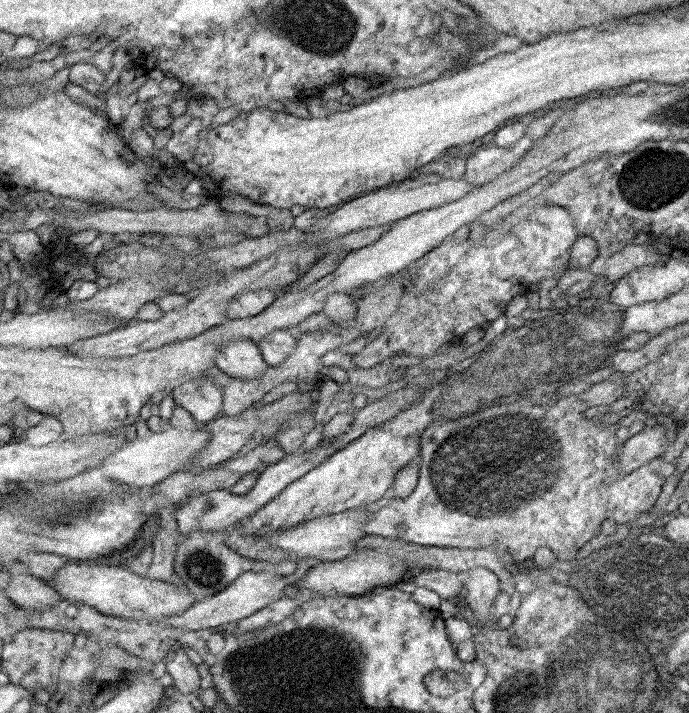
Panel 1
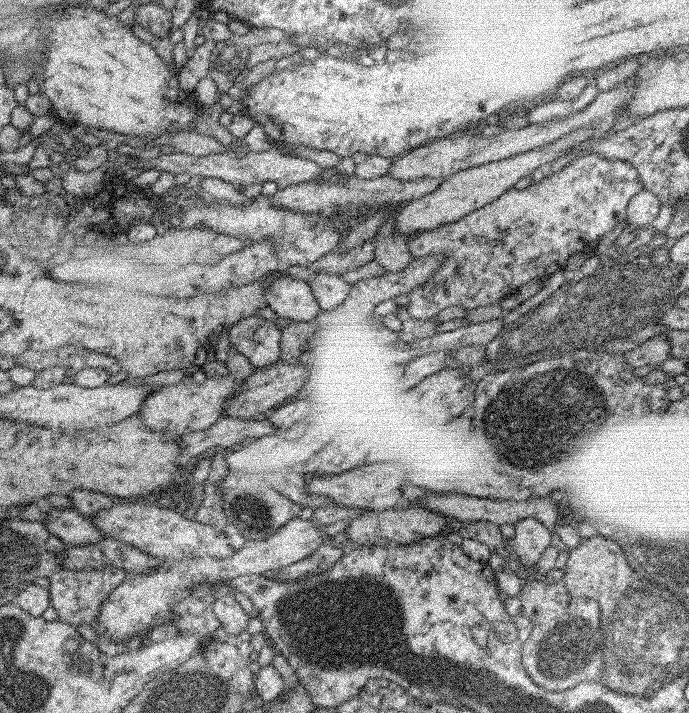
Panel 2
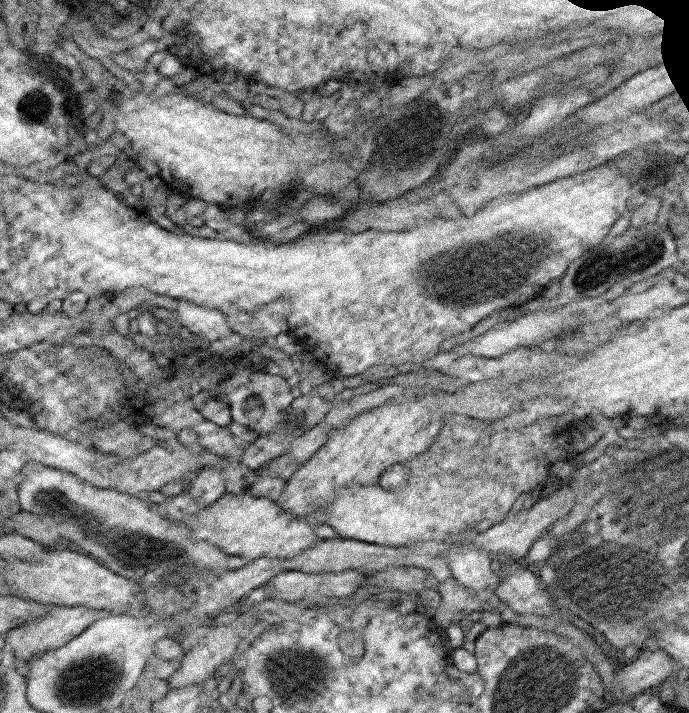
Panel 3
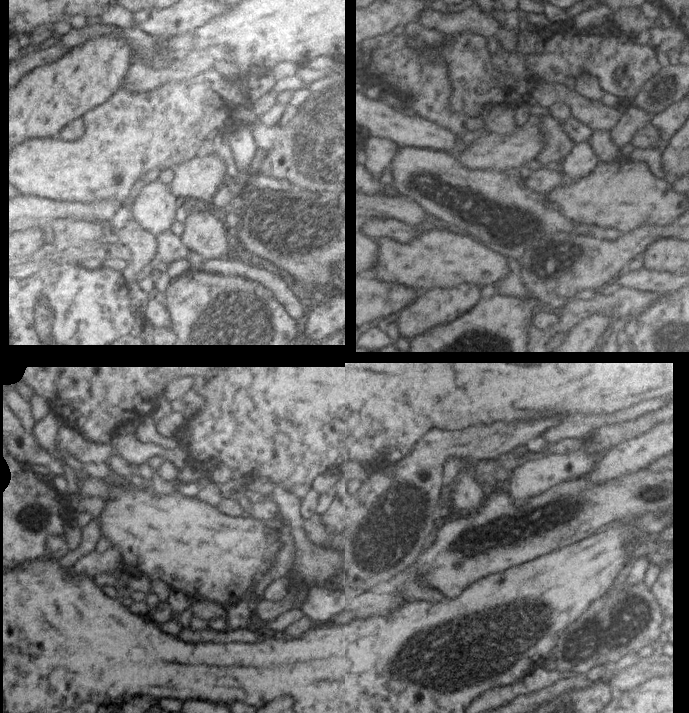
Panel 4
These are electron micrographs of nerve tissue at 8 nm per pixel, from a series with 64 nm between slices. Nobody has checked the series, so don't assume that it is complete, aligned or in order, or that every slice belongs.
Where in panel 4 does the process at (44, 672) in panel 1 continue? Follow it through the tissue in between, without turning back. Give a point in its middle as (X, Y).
(435, 307)

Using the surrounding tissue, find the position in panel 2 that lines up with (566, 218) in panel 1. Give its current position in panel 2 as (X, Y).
(627, 174)

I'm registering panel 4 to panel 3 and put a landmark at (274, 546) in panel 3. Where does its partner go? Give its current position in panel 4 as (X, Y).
(651, 215)

